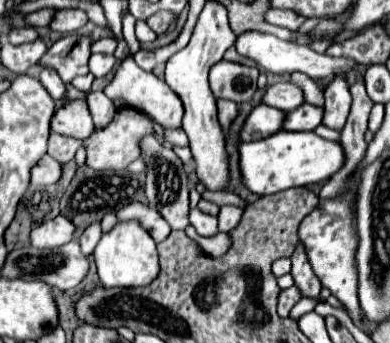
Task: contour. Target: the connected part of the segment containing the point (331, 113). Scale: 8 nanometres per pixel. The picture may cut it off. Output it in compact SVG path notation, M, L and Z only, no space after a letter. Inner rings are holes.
M335 76L325 90L325 106L323 106L323 126L333 130L343 130L351 108L351 92L343 76Z

